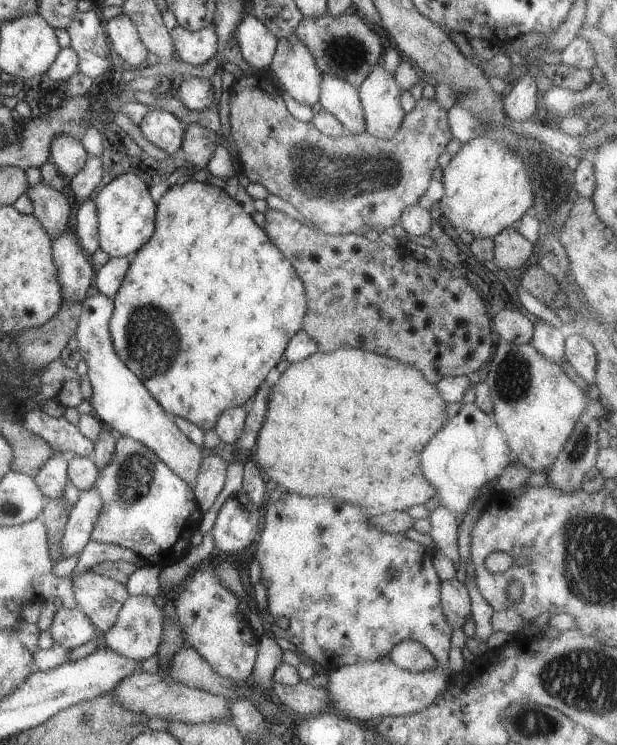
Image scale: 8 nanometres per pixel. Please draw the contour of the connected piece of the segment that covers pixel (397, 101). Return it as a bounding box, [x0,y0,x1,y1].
[357,65,405,140]

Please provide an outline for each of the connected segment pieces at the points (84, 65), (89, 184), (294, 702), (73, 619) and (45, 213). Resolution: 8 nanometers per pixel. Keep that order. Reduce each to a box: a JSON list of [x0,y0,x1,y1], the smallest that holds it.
[[65,12,112,82],[70,154,103,203],[271,680,331,717],[48,606,97,651],[25,181,70,238]]

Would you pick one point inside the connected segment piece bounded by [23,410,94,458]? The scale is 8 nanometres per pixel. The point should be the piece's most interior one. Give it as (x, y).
(63, 437)

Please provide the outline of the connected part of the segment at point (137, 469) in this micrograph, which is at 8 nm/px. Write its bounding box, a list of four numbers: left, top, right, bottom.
[91,435,203,564]

